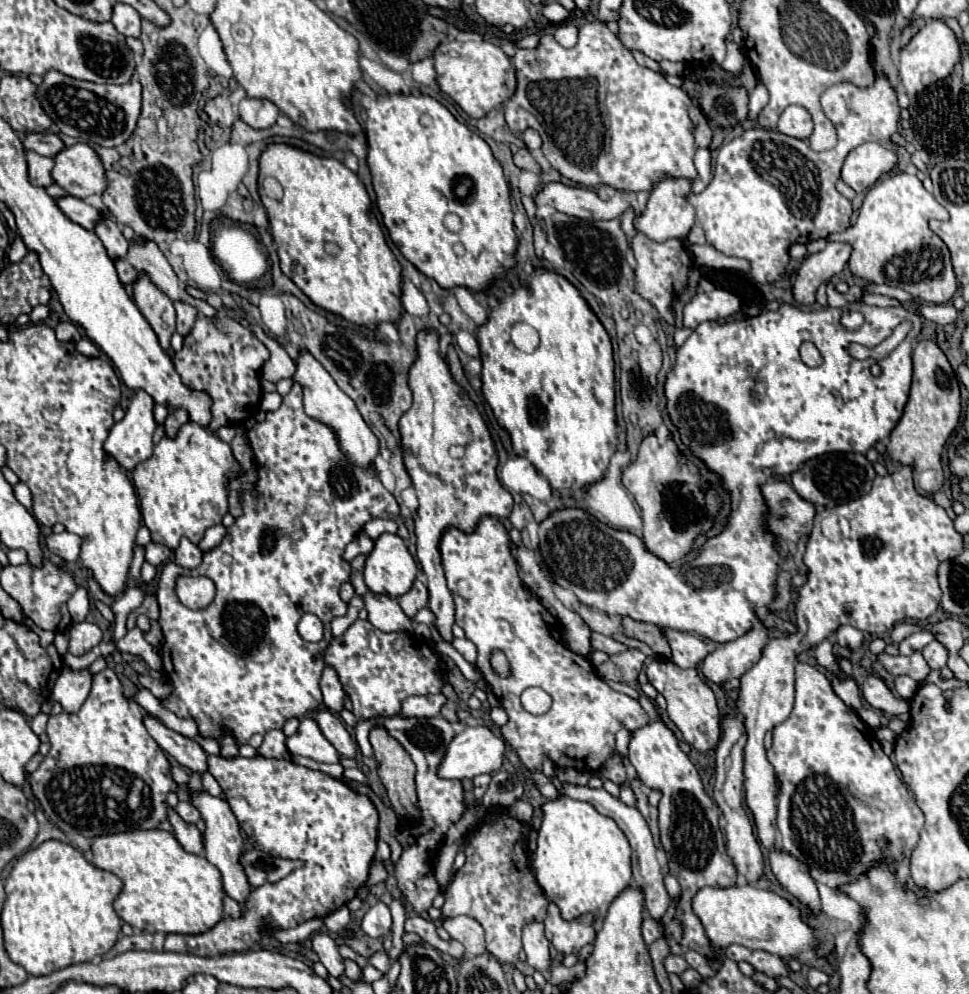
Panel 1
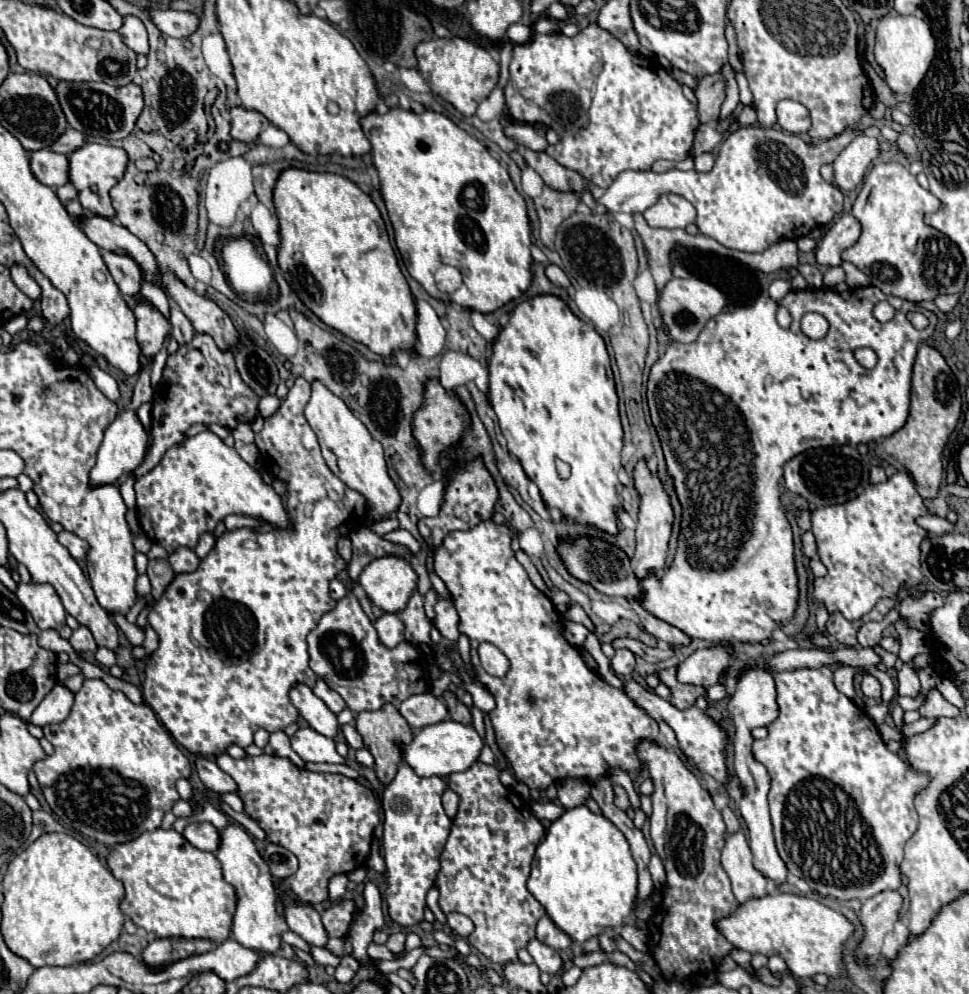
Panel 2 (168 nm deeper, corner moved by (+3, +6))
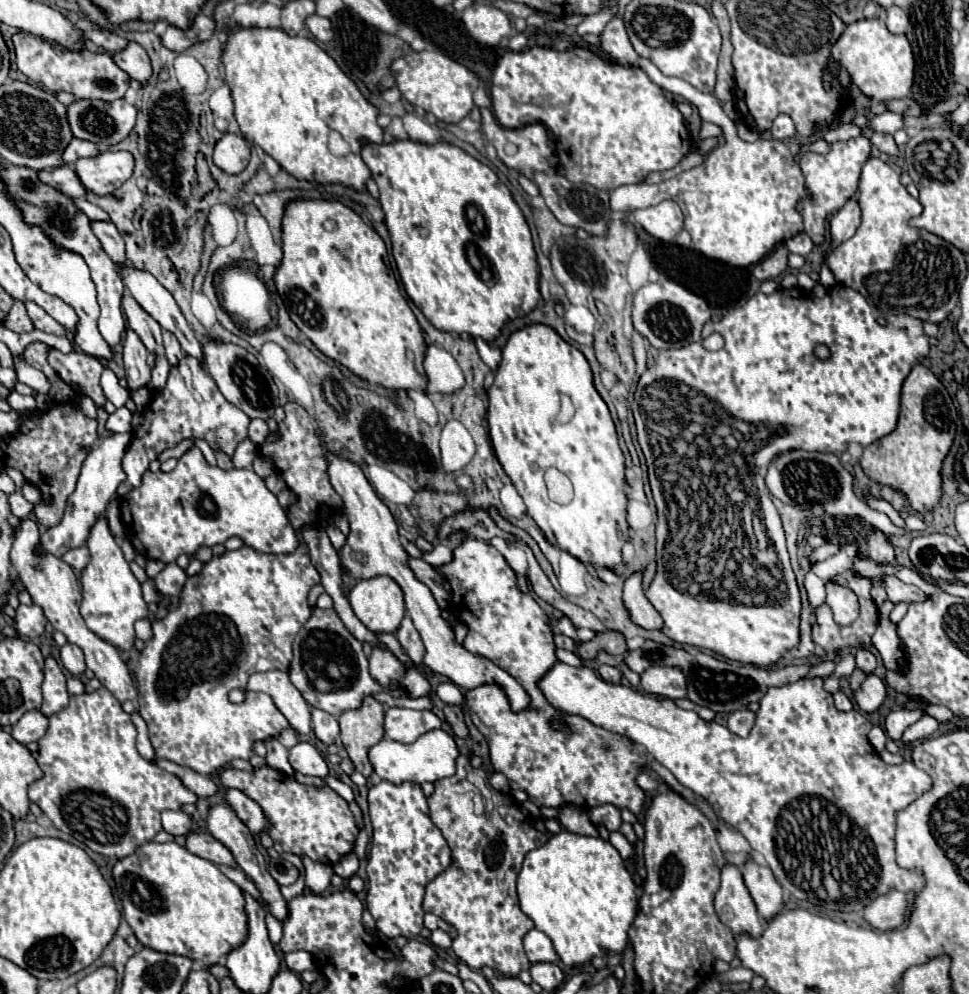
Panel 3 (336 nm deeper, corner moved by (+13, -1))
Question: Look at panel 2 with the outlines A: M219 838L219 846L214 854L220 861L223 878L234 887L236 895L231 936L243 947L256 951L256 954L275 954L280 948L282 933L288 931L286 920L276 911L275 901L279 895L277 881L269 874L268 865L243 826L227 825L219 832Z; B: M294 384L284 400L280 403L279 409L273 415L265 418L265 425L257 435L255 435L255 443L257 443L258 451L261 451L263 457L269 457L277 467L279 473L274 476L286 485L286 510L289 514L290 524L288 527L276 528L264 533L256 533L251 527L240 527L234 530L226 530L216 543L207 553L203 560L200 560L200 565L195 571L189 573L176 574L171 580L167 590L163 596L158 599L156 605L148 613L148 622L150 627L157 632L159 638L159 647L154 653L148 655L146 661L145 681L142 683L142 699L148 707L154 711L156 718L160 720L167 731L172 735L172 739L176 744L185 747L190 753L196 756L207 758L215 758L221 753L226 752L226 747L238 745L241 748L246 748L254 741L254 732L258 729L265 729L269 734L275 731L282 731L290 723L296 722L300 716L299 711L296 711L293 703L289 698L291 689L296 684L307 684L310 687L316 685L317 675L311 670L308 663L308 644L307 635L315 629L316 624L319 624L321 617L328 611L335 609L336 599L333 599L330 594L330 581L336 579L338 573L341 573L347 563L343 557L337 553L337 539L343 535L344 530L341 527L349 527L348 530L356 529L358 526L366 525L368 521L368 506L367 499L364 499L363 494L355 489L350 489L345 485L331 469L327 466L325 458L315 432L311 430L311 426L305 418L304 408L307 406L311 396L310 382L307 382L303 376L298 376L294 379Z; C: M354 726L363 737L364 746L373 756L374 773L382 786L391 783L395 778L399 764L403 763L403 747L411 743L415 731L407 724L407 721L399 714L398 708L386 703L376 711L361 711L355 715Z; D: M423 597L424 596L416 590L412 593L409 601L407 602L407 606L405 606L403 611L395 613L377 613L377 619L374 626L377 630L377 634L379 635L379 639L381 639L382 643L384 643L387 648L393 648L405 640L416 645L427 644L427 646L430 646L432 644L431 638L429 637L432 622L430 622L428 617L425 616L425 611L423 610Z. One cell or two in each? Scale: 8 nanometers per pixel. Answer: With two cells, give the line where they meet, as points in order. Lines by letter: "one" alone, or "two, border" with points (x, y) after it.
A: one
B: one
C: one
D: two, border (400, 612), (399, 618), (402, 621), (403, 636), (406, 639)

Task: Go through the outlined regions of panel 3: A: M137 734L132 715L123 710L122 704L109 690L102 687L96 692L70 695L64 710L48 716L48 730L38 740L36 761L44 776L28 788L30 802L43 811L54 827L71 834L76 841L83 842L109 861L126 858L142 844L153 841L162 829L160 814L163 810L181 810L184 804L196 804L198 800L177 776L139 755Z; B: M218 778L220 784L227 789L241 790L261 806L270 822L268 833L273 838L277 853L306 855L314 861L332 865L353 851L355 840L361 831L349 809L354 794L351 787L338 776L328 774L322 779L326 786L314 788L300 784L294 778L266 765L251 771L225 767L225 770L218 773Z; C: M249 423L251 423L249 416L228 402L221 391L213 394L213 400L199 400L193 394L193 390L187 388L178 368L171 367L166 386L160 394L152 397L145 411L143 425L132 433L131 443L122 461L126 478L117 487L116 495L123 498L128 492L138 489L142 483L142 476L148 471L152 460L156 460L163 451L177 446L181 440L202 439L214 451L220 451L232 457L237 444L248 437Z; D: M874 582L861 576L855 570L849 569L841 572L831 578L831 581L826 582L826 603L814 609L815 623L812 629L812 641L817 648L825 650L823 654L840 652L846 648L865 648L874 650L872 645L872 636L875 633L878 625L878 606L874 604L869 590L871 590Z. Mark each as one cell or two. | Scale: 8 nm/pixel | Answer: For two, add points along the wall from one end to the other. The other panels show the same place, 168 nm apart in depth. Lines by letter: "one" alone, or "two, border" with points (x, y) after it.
A: one
B: two, border (326, 786), (328, 785), (348, 803)
C: one
D: two, border (831, 581), (848, 586), (856, 593), (858, 613), (850, 623), (838, 624), (825, 603)

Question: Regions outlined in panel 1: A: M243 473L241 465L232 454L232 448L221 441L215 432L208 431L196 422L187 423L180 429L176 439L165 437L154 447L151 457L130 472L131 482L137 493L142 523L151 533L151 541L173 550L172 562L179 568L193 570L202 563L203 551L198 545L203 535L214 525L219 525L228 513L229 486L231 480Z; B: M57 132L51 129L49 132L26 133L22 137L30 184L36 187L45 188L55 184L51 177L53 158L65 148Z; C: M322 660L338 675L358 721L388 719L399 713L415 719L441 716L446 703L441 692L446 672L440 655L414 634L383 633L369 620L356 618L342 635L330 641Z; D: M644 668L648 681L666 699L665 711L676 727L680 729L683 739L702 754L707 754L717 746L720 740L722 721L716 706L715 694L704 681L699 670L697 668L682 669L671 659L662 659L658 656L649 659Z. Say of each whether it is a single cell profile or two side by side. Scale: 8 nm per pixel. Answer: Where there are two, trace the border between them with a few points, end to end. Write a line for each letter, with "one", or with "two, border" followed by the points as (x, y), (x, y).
A: two, border (197, 546), (184, 537), (178, 543), (175, 550)
B: two, border (25, 150), (30, 149), (52, 158)
C: two, border (441, 692), (409, 696), (401, 704), (400, 712)
D: one

